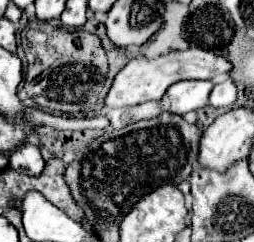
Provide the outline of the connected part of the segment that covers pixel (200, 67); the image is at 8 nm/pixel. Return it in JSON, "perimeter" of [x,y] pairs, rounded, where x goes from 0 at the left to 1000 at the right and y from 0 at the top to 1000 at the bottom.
{"perimeter":[[[752,190],[736,207],[681,207],[665,223],[618,231],[618,240],[524,240],[445,331],[445,355],[413,405],[413,430],[437,446],[476,438],[524,438],[579,413],[634,413],[657,380],[657,364],[705,331],[839,331],[862,306],[894,306],[909,289],[909,264],[894,240],[854,231],[823,207],[799,207],[783,190]]]}

